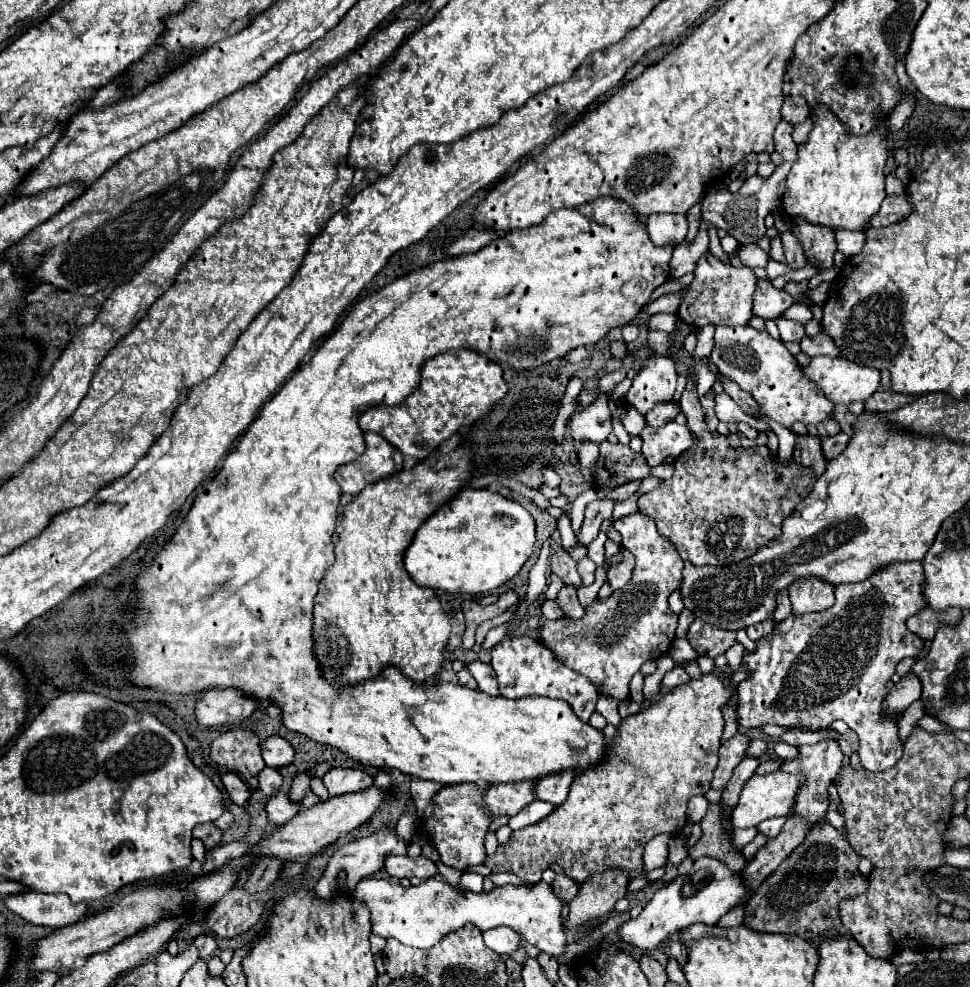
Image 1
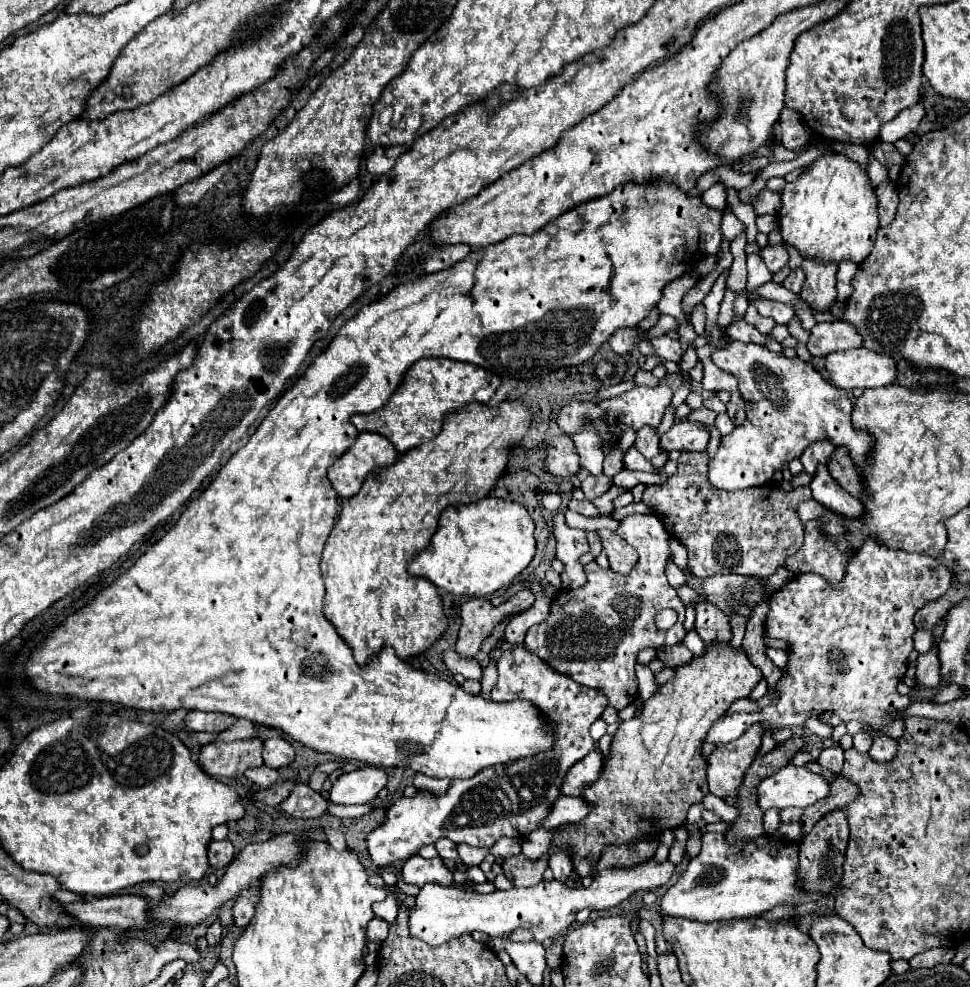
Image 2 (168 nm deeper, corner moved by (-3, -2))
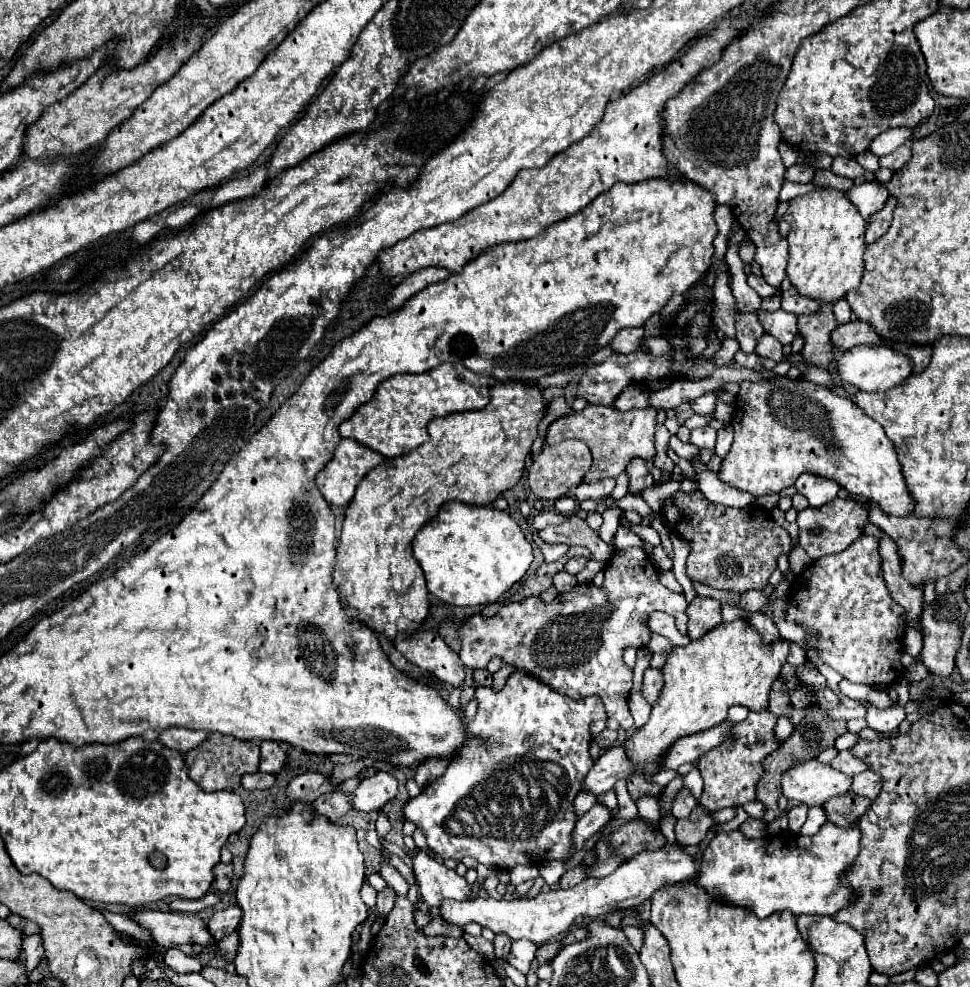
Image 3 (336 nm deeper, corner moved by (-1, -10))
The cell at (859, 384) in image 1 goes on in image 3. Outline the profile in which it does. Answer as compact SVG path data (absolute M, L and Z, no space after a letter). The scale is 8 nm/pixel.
M875 343L875 345L861 345L861 347L851 347L843 353L843 357L837 361L837 371L841 381L847 381L855 385L859 391L887 391L901 381L905 381L913 373L913 365L909 355L885 345L885 343Z

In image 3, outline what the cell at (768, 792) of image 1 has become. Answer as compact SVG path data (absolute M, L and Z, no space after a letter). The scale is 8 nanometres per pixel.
M809 759L785 771L781 783L783 783L783 795L787 799L811 807L811 805L823 805L827 799L839 793L847 793L853 783L853 777L829 767L829 763Z

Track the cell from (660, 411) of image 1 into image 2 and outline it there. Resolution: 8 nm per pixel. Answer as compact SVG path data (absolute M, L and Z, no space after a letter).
M643 427L643 431L637 431L637 439L635 439L635 447L643 453L645 459L653 459L655 455L659 455L659 435L657 429L651 431L651 427Z

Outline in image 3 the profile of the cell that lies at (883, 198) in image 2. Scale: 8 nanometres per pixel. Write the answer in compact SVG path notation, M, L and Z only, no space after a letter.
M889 197L883 211L877 213L877 217L871 219L871 223L867 225L867 231L865 231L865 243L875 243L881 235L887 233L887 229L891 227L891 215L893 215L893 209L897 205L897 199L895 197Z

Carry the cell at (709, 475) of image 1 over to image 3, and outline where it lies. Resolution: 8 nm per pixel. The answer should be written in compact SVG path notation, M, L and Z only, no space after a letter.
M679 491L665 501L663 517L671 533L691 541L687 577L693 583L703 583L715 589L735 593L763 589L777 567L777 557L791 549L789 533L771 519L769 511L759 511L757 505L735 509L709 503L701 491L693 491L691 495Z

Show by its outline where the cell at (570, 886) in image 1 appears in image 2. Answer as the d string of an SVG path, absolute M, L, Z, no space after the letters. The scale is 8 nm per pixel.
M555 851L555 853L551 855L551 859L549 859L549 867L551 867L555 879L557 879L557 881L563 881L563 883L569 879L569 875L571 875L571 871L573 871L571 859L569 859L569 855L567 855L565 851Z

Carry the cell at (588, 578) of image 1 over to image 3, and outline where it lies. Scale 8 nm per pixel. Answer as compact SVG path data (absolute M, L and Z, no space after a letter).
M625 549L609 559L605 587L601 589L585 583L573 587L569 593L559 593L551 603L543 603L539 597L525 597L523 601L505 605L493 617L473 615L459 629L459 657L469 669L485 669L493 657L499 657L505 665L525 671L571 699L597 695L605 705L607 717L615 719L621 729L631 729L633 717L627 709L627 699L633 687L633 671L623 663L623 649L627 645L641 649L649 643L651 633L645 619L653 611L673 615L677 629L685 635L685 609L685 595L673 593L659 583L651 557L641 549Z

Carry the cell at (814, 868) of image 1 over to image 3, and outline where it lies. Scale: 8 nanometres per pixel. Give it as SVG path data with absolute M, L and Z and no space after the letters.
M851 791L845 795L837 795L829 801L825 801L823 809L827 811L829 821L833 821L839 827L845 827L845 823L849 823L855 817L861 817L869 805L873 803L873 799L861 799L861 795L853 795Z

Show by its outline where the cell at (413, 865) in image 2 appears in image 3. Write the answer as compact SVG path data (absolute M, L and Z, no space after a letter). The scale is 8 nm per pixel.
M419 851L413 857L413 871L419 883L419 893L429 907L439 907L441 899L471 899L473 887L465 881L465 877L457 875L455 869L445 867L445 863L437 863L425 851Z

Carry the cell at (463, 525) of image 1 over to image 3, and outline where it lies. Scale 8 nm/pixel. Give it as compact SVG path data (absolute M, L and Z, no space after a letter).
M461 501L441 505L439 515L415 535L413 555L425 573L429 593L449 605L463 607L495 603L527 573L533 561L531 543L507 511Z

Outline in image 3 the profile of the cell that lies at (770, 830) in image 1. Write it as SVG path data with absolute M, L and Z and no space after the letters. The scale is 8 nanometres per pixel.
M797 805L797 807L793 807L793 809L787 813L789 831L799 833L799 829L803 827L803 823L805 823L805 819L807 819L807 811L809 811L809 807L805 807L805 805Z

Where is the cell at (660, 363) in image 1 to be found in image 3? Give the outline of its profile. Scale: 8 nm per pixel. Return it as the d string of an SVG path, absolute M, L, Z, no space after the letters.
M587 405L583 411L569 413L561 419L553 421L547 429L545 443L555 445L555 443L561 443L567 439L583 441L589 447L589 451L593 453L593 465L585 473L583 483L593 483L593 481L599 481L605 477L613 479L625 471L629 461L633 461L637 457L645 459L645 461L655 459L655 455L657 455L655 439L653 439L655 437L655 417L657 417L657 411L653 407L631 409L631 411L623 413L613 407Z

